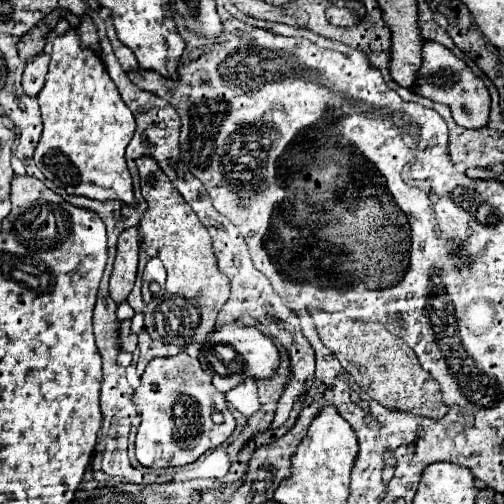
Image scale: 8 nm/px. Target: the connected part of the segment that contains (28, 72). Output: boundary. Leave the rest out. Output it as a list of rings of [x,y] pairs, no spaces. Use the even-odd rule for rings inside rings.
[[[40,54],[28,60],[24,68],[24,76],[22,76],[22,88],[28,96],[38,96],[48,72],[48,62],[50,62],[48,54]]]

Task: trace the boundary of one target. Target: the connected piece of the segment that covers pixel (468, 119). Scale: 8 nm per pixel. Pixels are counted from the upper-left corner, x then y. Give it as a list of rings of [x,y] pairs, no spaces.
[[[426,42],[422,52],[424,52],[422,54],[424,62],[418,72],[414,90],[432,102],[450,106],[456,124],[470,128],[470,130],[478,130],[478,128],[486,126],[488,112],[490,112],[490,94],[488,94],[488,88],[484,86],[484,82],[466,66],[464,60],[460,60],[452,50],[444,48],[442,44]]]

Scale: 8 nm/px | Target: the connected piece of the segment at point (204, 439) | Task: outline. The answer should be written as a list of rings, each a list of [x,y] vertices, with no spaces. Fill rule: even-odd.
[[[188,354],[152,358],[140,378],[140,386],[132,394],[132,402],[136,404],[138,414],[142,418],[138,432],[136,432],[136,458],[146,468],[168,468],[168,466],[190,464],[198,460],[206,450],[218,448],[220,444],[224,444],[236,426],[230,410],[226,408],[224,394],[212,386],[212,376],[200,368],[200,362],[196,358],[190,358]],[[214,410],[224,412],[222,424],[214,424],[212,420]]]

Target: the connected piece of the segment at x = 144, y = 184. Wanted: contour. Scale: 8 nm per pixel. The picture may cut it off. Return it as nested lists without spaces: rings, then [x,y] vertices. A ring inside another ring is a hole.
[[[144,156],[136,164],[140,170],[140,190],[148,208],[138,224],[140,264],[136,284],[126,302],[134,308],[134,312],[144,314],[144,328],[152,340],[174,346],[186,346],[196,342],[202,344],[214,330],[218,310],[228,300],[228,280],[216,266],[216,256],[208,230],[200,224],[198,216],[178,194],[168,176],[158,168],[156,160]],[[154,256],[164,262],[168,278],[162,290],[162,298],[154,298],[150,304],[146,304],[140,294],[142,270],[144,264]]]

